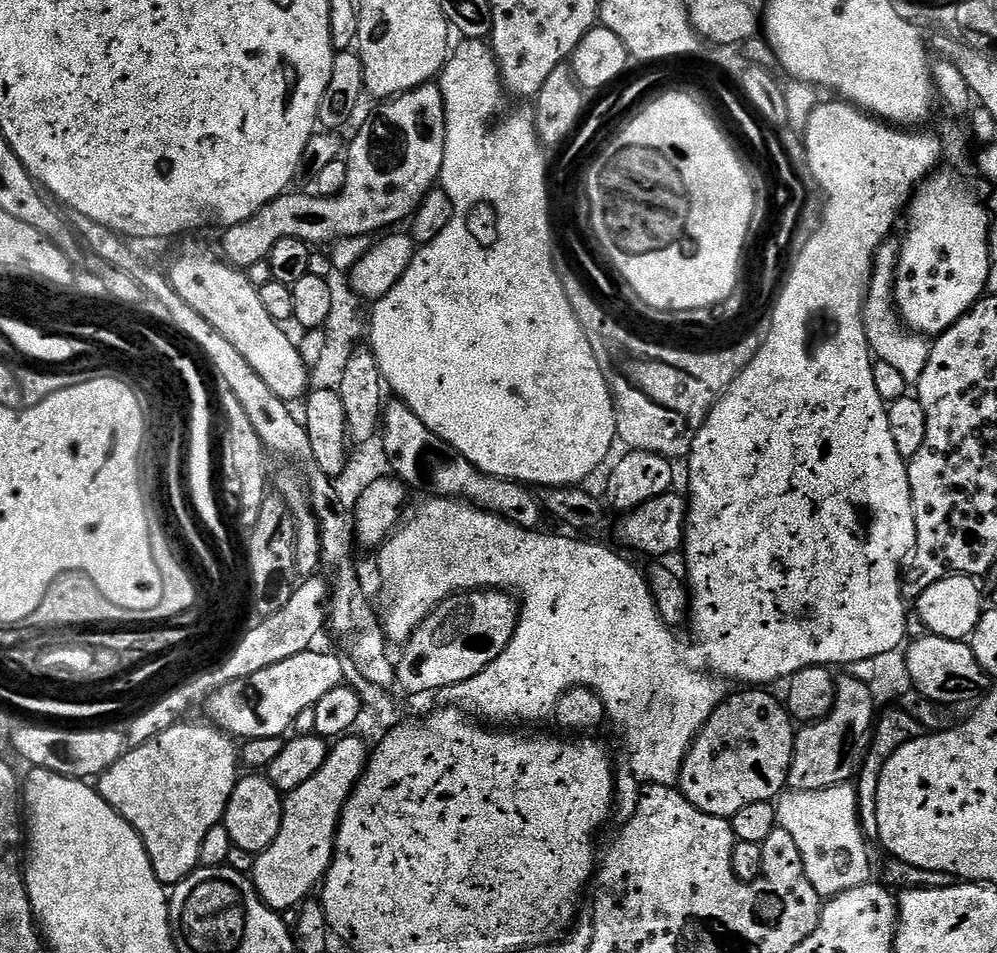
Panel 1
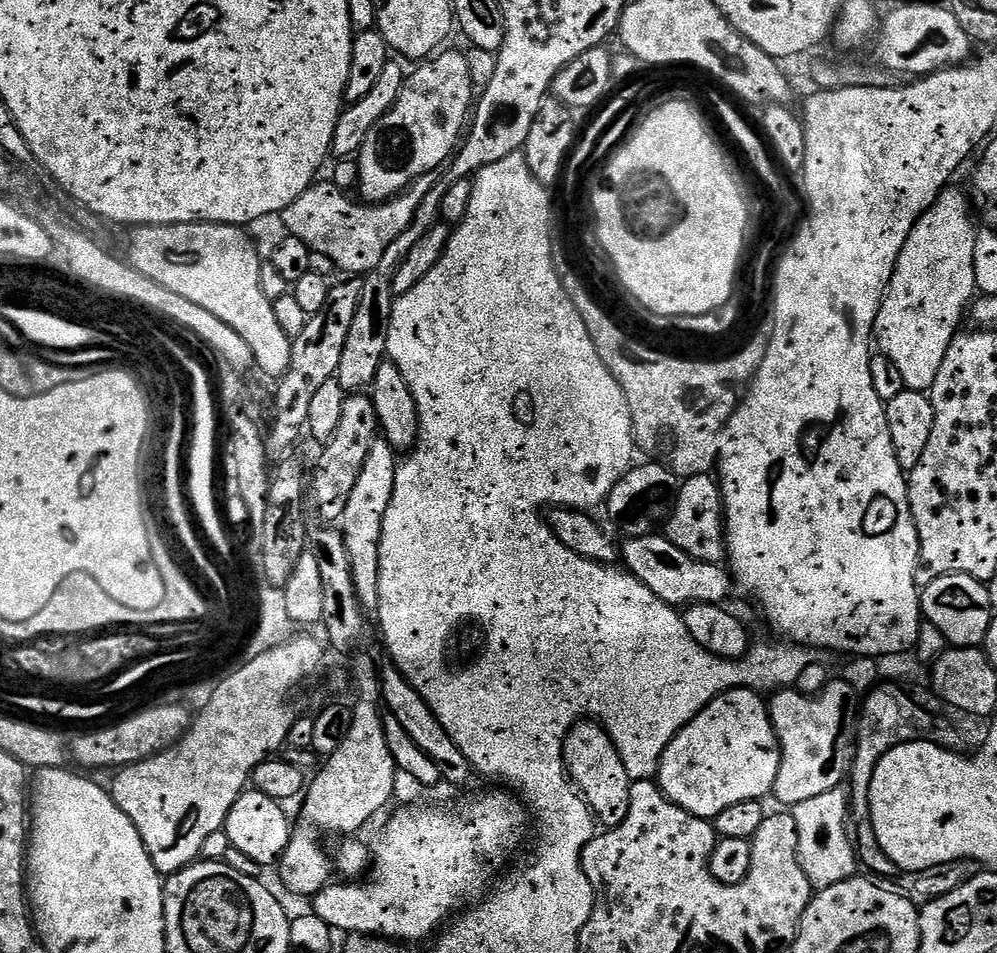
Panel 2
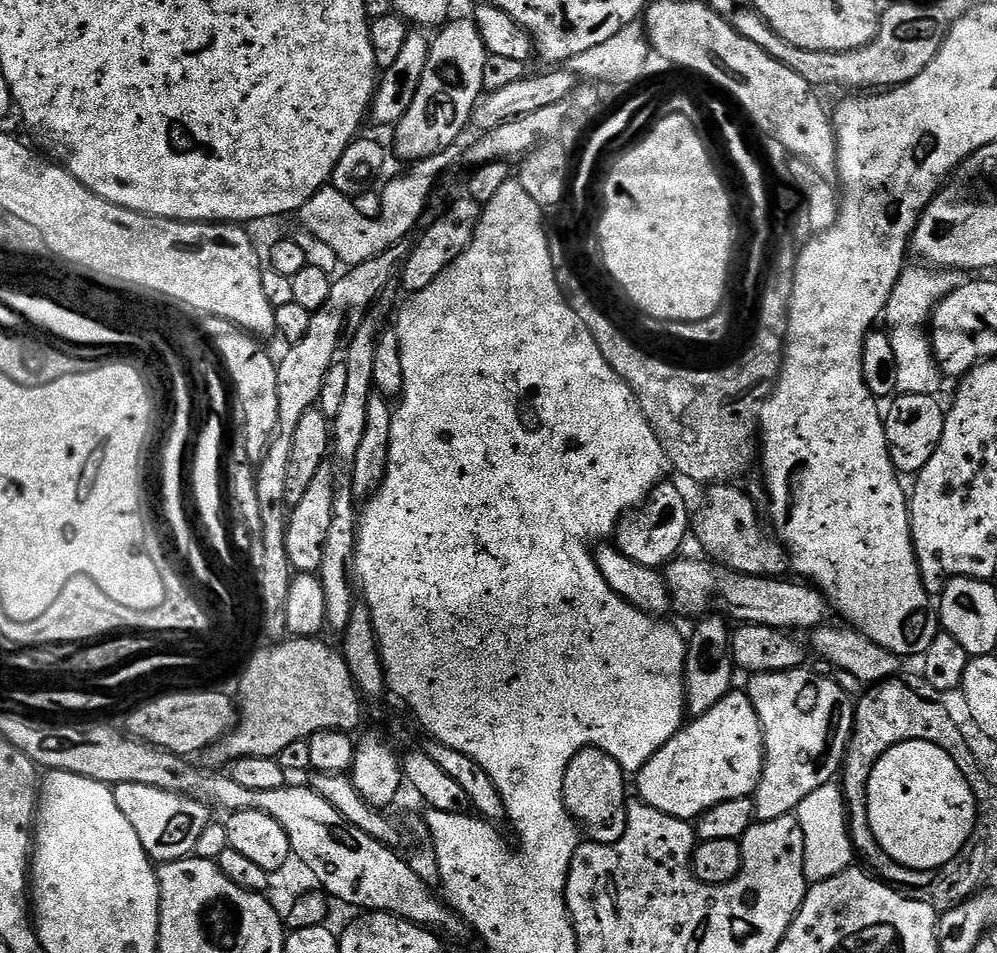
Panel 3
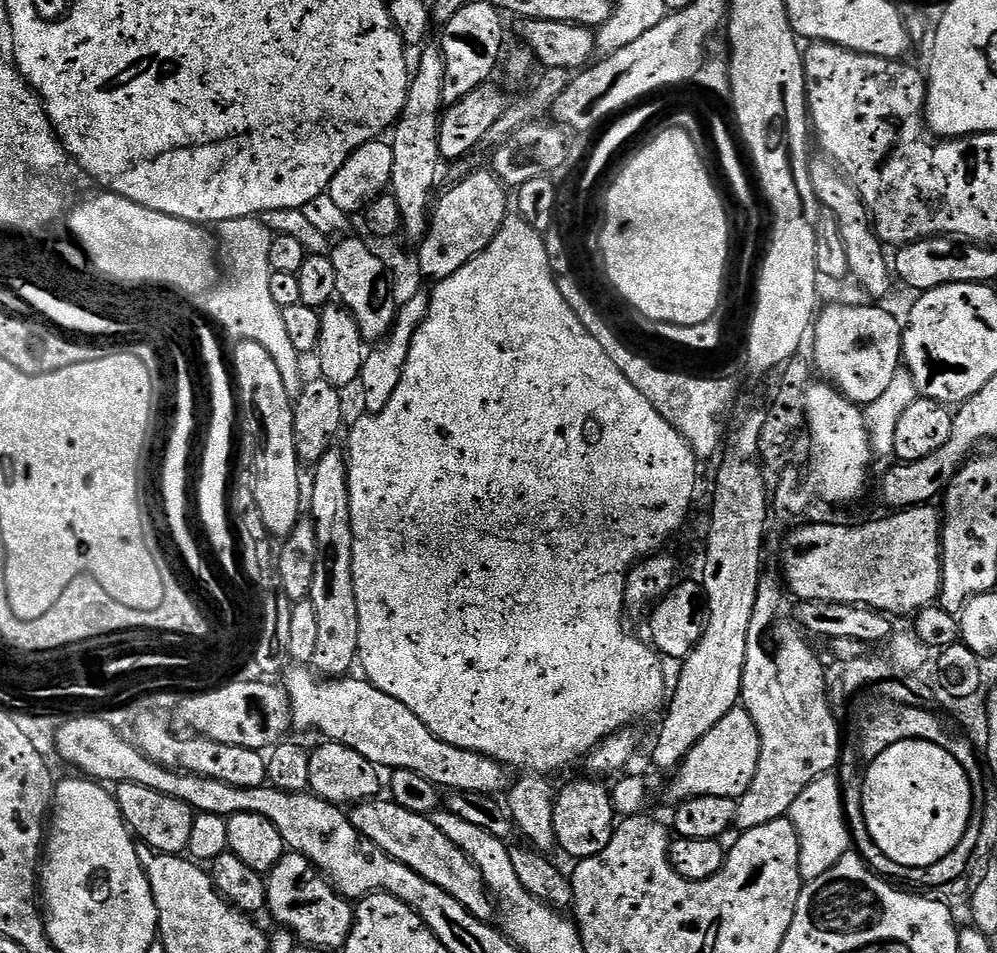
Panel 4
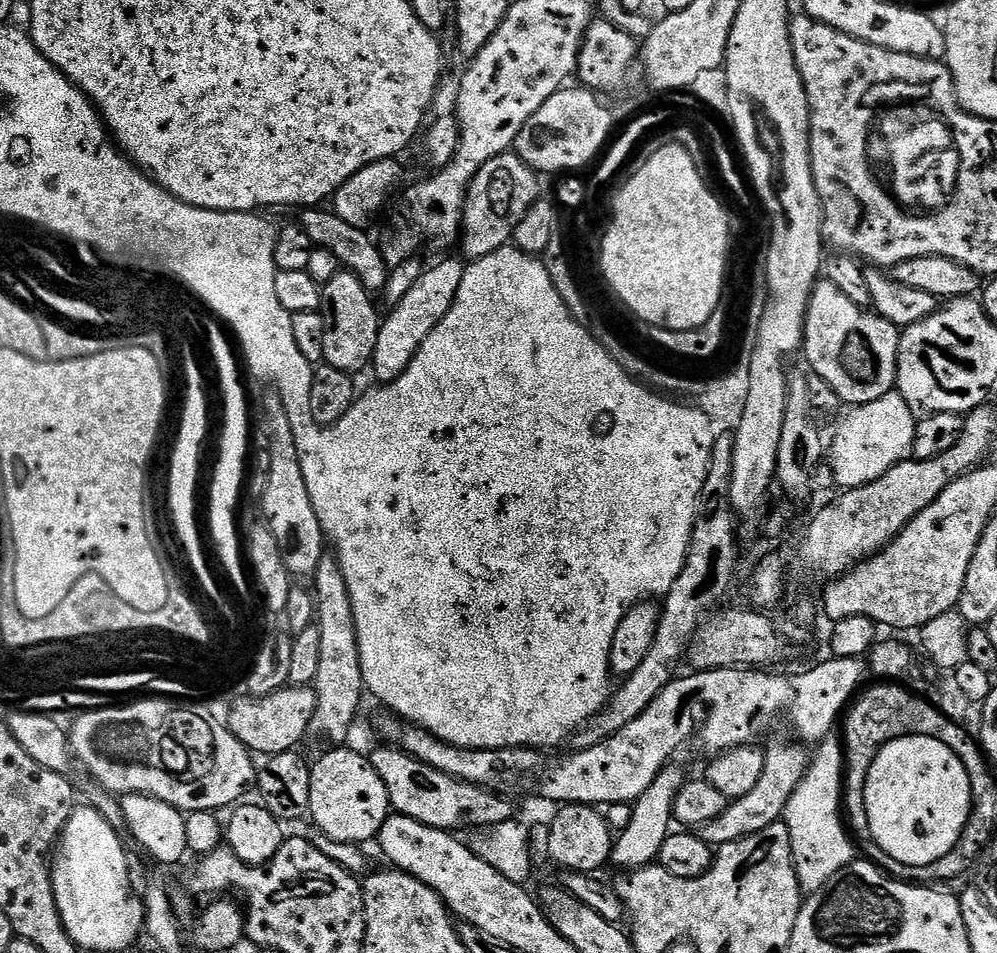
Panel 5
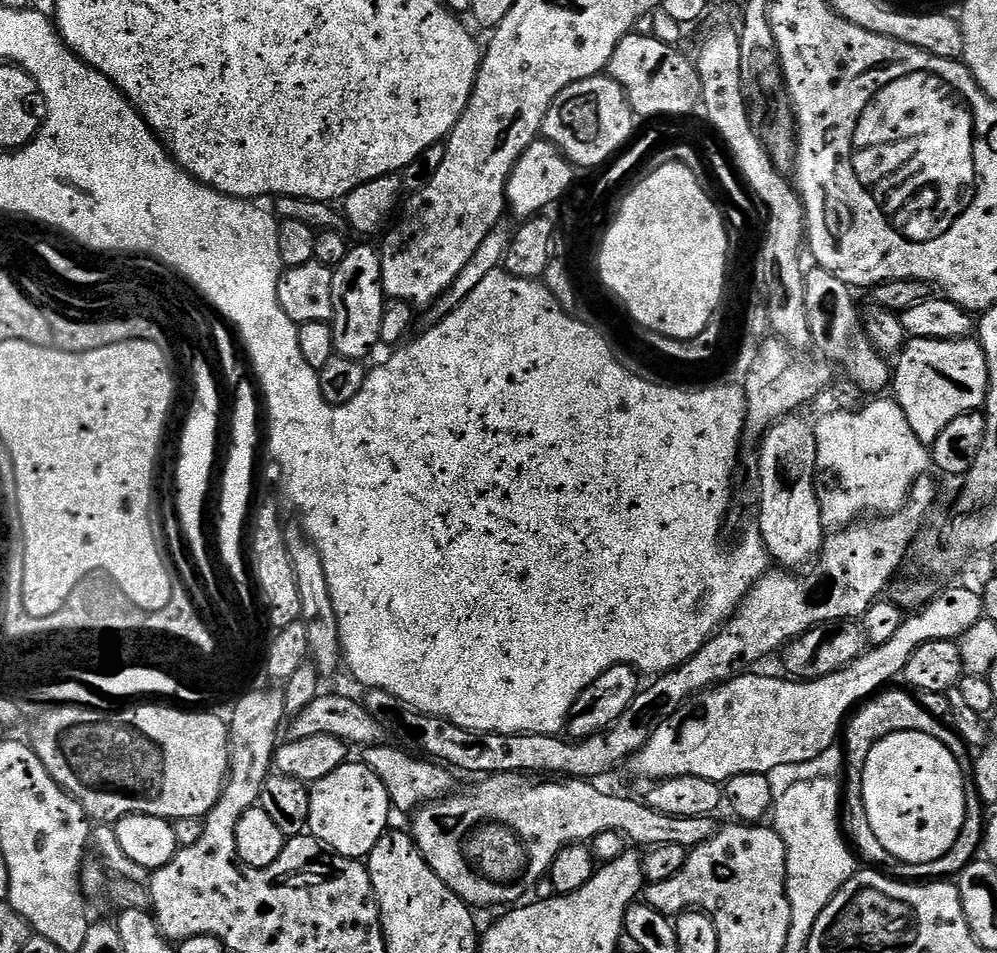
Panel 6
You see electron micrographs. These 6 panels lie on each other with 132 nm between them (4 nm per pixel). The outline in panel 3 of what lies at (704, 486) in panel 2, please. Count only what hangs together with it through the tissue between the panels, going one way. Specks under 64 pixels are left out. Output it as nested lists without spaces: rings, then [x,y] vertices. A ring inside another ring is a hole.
[[[714,484],[707,489],[704,505],[695,509],[691,531],[694,540],[705,548],[713,561],[719,562],[733,572],[741,572],[744,576],[771,576],[780,578],[789,571],[790,561],[787,551],[779,539],[767,527],[760,525],[760,512],[756,504],[732,484]]]

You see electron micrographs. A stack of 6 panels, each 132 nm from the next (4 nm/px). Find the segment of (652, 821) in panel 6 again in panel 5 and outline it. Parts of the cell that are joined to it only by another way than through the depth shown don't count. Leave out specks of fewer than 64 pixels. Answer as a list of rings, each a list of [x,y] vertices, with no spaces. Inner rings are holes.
[[[780,744],[777,748],[768,748],[764,753],[764,765],[762,766],[762,778],[758,778],[758,786],[750,790],[742,798],[731,801],[728,809],[712,822],[706,822],[698,829],[702,842],[712,845],[713,849],[721,848],[723,844],[738,842],[743,836],[758,834],[758,830],[766,830],[766,826],[777,823],[783,817],[786,806],[798,790],[802,778],[808,773],[810,763],[809,753],[804,753],[805,745]]]

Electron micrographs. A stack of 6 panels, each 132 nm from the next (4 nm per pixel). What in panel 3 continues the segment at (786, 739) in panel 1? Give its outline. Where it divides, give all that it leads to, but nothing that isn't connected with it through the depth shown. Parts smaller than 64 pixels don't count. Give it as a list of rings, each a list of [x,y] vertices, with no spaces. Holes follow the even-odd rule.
[[[747,691],[727,692],[706,714],[689,719],[634,776],[639,799],[662,814],[695,821],[718,802],[751,797],[764,772],[764,735]]]

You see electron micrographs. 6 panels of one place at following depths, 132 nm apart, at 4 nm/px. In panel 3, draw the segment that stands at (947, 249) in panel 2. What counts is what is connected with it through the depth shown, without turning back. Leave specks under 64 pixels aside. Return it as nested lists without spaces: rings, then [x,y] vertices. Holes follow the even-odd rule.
[[[908,266],[900,273],[882,320],[883,323],[888,323],[886,331],[890,338],[890,346],[894,346],[894,362],[898,370],[896,392],[936,396],[939,393],[942,373],[932,352],[930,317],[941,300],[945,300],[950,293],[966,283],[966,276],[965,273],[955,270],[941,270],[931,266],[919,267]]]

